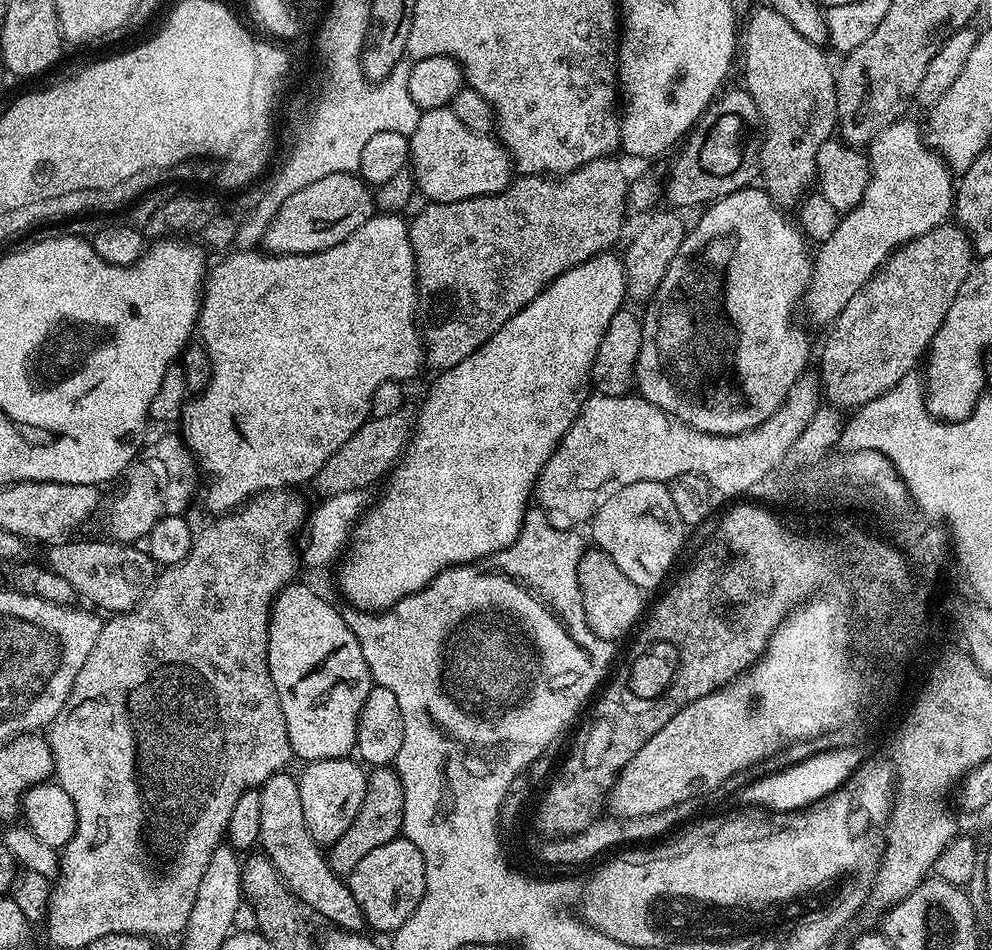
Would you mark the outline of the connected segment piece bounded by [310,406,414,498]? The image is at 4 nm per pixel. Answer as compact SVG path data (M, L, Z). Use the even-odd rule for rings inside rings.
M402 407L386 418L371 417L364 421L363 426L354 430L326 462L322 462L322 470L313 476L310 489L317 498L327 498L347 492L362 492L371 489L371 484L379 485L385 476L396 466L397 460L404 455L404 449L412 438L414 416L407 407Z

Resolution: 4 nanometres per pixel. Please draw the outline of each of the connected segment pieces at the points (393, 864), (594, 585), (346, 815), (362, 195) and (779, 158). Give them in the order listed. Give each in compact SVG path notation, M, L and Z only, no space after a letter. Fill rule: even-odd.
M397 838L386 842L386 846L378 846L378 850L370 850L370 854L366 854L366 858L354 866L346 883L364 915L365 925L369 929L377 928L380 932L394 934L406 922L406 918L414 914L422 898L426 886L424 859L414 842Z
M588 550L580 557L576 567L576 577L580 587L580 605L588 628L602 642L614 640L625 634L645 615L645 589L634 586L618 566L602 551ZM640 616L640 617L639 617Z
M352 758L313 760L305 763L303 768L304 773L299 774L298 783L306 830L319 846L331 846L346 834L346 830L350 830L362 806L362 798L368 793L365 769Z
M351 172L328 174L318 182L303 186L298 193L290 194L265 230L262 248L265 253L277 256L321 252L350 238L350 234L354 234L354 230L362 227L373 214L373 189L359 175Z
M767 6L753 7L752 11L747 13L746 20L748 20L748 25L745 28L743 25L742 28L742 56L744 52L744 80L742 80L742 84L743 87L747 88L750 98L754 98L754 106L758 106L758 114L764 121L764 141L760 147L762 180L764 176L762 187L781 208L791 210L791 208L795 209L799 205L813 185L817 183L818 150L822 146L822 142L833 139L838 128L836 123L836 74L833 65L828 65L828 60L824 57L825 49L814 42L806 42L806 38L802 38L802 34L798 34L798 30L794 30L794 26L790 26L790 22L786 22L786 18L782 18L782 14L778 14L774 9Z

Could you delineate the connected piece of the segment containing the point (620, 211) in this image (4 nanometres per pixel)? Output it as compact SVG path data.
M605 158L590 162L576 172L568 172L564 176L555 178L521 175L519 178L513 179L508 187L503 188L501 192L495 192L489 196L475 196L466 198L462 202L450 202L449 204L428 202L425 209L410 220L408 226L408 237L416 259L416 318L420 339L424 345L424 358L427 367L443 370L458 366L458 362L462 362L462 358L474 354L474 350L478 350L491 336L498 334L498 330L502 330L502 326L506 326L506 322L510 322L510 318L514 318L514 314L518 314L518 310L522 310L527 304L534 302L534 298L538 298L538 294L542 294L542 290L546 290L546 286L553 284L559 276L566 274L566 270L570 270L575 264L593 260L601 252L609 251L613 247L612 243L619 238L620 227L624 224L629 183L629 177L624 177L624 172L620 169L616 158Z

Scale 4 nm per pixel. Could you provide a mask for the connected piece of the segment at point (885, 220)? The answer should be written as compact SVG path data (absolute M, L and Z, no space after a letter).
M908 119L897 120L872 141L866 152L872 169L872 181L866 186L866 194L862 194L862 202L841 215L834 234L830 234L825 244L819 245L817 252L820 253L815 253L812 281L804 293L802 308L803 311L808 311L809 318L816 324L831 325L838 314L842 314L846 302L850 302L850 298L854 298L854 294L858 294L858 290L866 286L868 279L880 271L897 248L934 230L953 215L954 173L945 164L944 157L928 143L921 125L919 128L914 121Z

